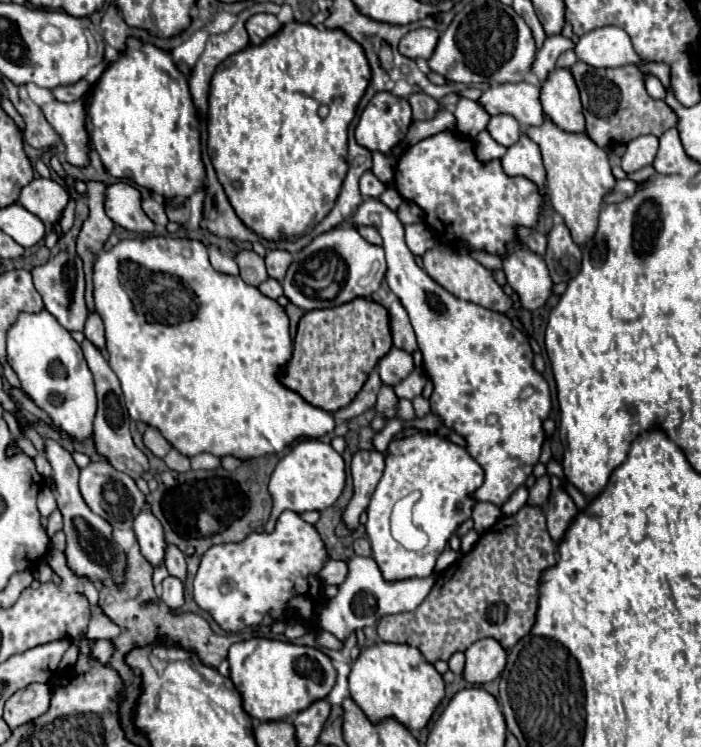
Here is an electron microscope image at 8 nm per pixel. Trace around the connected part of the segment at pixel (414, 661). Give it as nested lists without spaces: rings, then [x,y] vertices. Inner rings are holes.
[[[380,641],[362,649],[358,659],[352,663],[348,681],[350,697],[368,715],[370,721],[376,723],[384,717],[396,717],[412,731],[426,727],[434,709],[444,697],[442,675],[412,645]]]

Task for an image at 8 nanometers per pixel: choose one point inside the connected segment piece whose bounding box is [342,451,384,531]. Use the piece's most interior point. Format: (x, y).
(367, 466)

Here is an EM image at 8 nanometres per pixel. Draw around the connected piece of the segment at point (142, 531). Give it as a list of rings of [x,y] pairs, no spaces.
[[[144,503],[144,507],[140,509],[140,513],[134,519],[134,533],[136,533],[136,539],[140,543],[140,549],[142,549],[144,557],[154,567],[162,565],[166,541],[164,541],[162,525],[156,519],[156,515],[152,513],[152,509],[150,509],[148,503]]]

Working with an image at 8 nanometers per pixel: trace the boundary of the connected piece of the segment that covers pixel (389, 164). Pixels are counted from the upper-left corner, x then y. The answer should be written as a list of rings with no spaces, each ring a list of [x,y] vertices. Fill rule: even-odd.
[[[374,153],[374,165],[372,165],[372,173],[386,185],[392,183],[394,179],[394,159],[390,155],[382,155],[382,153]]]

